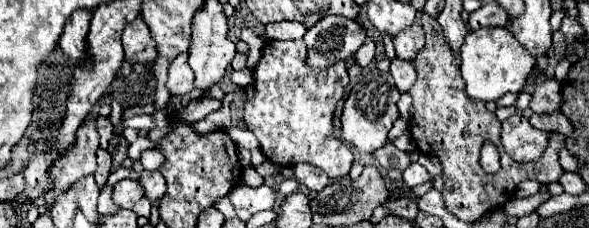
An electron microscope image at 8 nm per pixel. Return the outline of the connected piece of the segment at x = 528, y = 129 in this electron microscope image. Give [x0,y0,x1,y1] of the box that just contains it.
[502,114,548,162]

